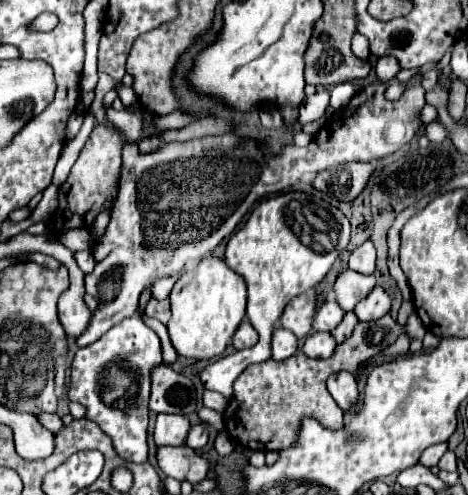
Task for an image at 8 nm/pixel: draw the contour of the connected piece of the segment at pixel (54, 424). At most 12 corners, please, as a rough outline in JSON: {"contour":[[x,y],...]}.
{"contour":[[37,412],[35,418],[53,434],[63,428],[57,414]]}

